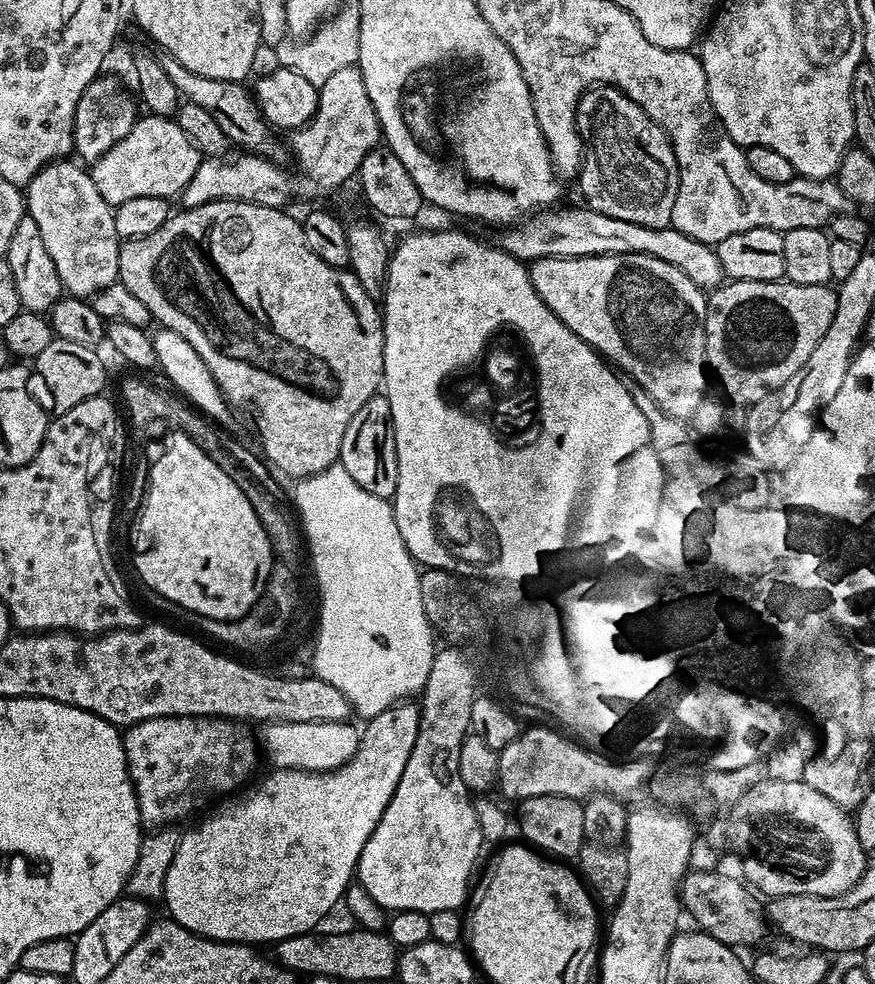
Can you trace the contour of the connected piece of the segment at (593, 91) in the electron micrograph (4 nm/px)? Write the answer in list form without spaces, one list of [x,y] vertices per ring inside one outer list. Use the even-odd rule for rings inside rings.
[[[593,86],[580,97],[578,106],[576,107],[576,128],[580,131],[581,137],[586,138],[586,143],[582,148],[582,163],[578,173],[578,181],[580,180],[580,192],[584,195],[583,203],[587,207],[598,210],[602,214],[610,214],[610,218],[622,218],[622,222],[638,222],[638,226],[650,226],[651,228],[667,228],[672,222],[672,211],[674,210],[674,202],[676,201],[676,195],[678,194],[678,182],[680,181],[680,171],[678,170],[678,162],[672,158],[668,160],[668,172],[651,156],[646,152],[644,148],[648,148],[652,144],[652,140],[647,136],[644,131],[647,128],[653,127],[652,119],[644,113],[643,107],[639,104],[635,104],[627,94],[621,92],[620,89],[611,86]]]

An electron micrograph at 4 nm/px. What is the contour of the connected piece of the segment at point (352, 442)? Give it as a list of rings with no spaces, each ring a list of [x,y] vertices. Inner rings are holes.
[[[377,394],[362,406],[354,418],[350,418],[350,426],[346,426],[346,434],[342,434],[339,464],[362,486],[362,490],[370,490],[370,494],[378,494],[378,498],[391,501],[398,486],[398,462],[396,461],[396,443],[392,437],[392,415],[387,395]]]

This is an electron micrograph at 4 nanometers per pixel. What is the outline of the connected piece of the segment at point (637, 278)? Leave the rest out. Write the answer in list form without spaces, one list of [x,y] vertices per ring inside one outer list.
[[[646,254],[547,256],[531,261],[528,277],[538,298],[554,310],[561,322],[615,365],[632,384],[642,386],[642,390],[646,390],[662,410],[683,421],[694,414],[698,402],[702,402],[709,391],[708,380],[710,384],[704,362],[708,301],[705,289],[695,285],[678,266],[670,266],[670,262],[662,262],[662,258]]]

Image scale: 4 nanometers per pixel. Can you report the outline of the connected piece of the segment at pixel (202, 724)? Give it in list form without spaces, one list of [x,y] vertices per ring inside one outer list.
[[[159,716],[131,725],[122,739],[128,773],[136,786],[141,825],[153,824],[156,830],[172,826],[175,820],[184,820],[195,808],[202,807],[204,800],[215,801],[235,793],[256,764],[256,740],[244,728],[247,727],[235,720],[195,716]]]

